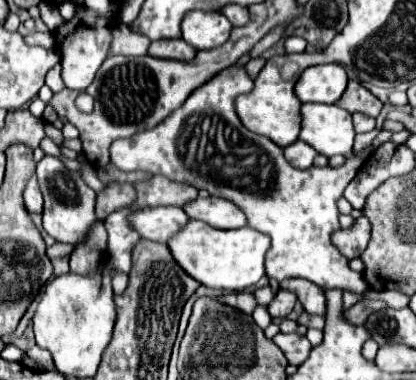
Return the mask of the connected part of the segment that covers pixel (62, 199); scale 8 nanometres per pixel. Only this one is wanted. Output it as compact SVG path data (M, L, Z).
M44 156L36 166L38 186L44 196L44 230L56 240L70 246L84 244L92 224L98 220L94 214L96 192L86 186L78 172L70 172L60 158Z

